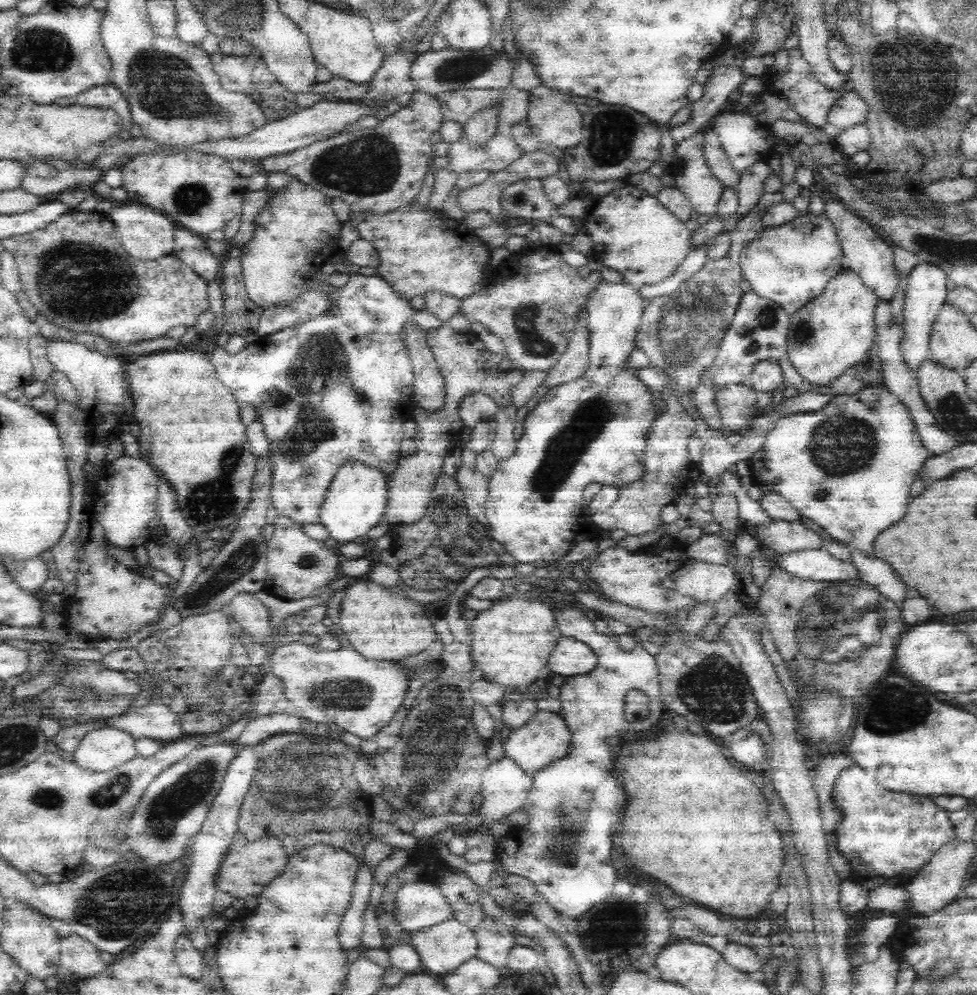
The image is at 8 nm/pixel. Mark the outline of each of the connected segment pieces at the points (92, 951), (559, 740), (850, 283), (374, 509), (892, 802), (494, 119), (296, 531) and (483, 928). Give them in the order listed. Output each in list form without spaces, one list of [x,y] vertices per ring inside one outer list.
[[[78,935],[61,938],[59,951],[61,954],[59,966],[78,974],[81,979],[100,974],[107,965],[100,957],[101,951]]]
[[[538,709],[525,726],[511,730],[508,738],[502,743],[505,756],[514,760],[533,779],[542,768],[568,757],[571,736],[572,732],[560,714]]]
[[[845,267],[826,284],[820,296],[790,315],[787,355],[794,370],[813,389],[823,391],[838,376],[868,360],[868,350],[875,346],[873,314],[879,302],[874,291],[853,270]]]
[[[362,461],[344,463],[333,476],[318,514],[319,523],[326,527],[328,536],[340,545],[356,545],[359,538],[367,536],[367,532],[384,519],[384,510],[388,504],[388,478],[389,475],[380,469]]]
[[[856,765],[840,772],[832,788],[832,801],[840,813],[836,847],[851,865],[851,879],[868,892],[884,885],[909,883],[930,864],[934,853],[955,836],[948,811],[936,806],[930,798],[886,792],[886,788],[878,788],[870,772]]]
[[[499,106],[483,109],[473,115],[464,125],[464,139],[472,147],[484,147],[498,132]]]
[[[277,516],[272,526],[273,532],[267,539],[266,593],[285,600],[300,600],[340,578],[340,560],[335,549],[310,539],[299,524],[286,516]]]
[[[482,919],[475,926],[478,943],[476,958],[490,966],[505,971],[510,950],[514,948],[514,935],[508,925],[494,919]]]

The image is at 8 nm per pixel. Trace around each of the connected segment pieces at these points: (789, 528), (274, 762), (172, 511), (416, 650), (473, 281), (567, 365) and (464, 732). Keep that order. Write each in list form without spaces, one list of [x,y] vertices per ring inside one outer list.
[[[774,520],[767,525],[756,525],[753,535],[760,544],[765,544],[777,553],[822,549],[826,544],[820,535],[801,521]]]
[[[290,732],[290,735],[271,736],[262,743],[257,771],[240,807],[239,834],[248,841],[264,837],[281,840],[288,856],[315,844],[325,844],[344,849],[356,858],[361,858],[364,848],[374,838],[370,831],[369,806],[372,795],[365,793],[353,773],[353,766],[360,752],[339,740],[328,736]]]
[[[157,478],[156,510],[159,522],[164,524],[167,536],[176,545],[184,545],[192,540],[192,527],[186,522],[182,511],[176,502],[175,490],[168,486],[168,482]]]
[[[355,580],[344,591],[346,594],[341,603],[339,626],[348,639],[347,645],[363,658],[397,661],[426,651],[437,640],[433,627],[434,621],[427,618],[427,612],[420,603],[410,598],[399,598],[391,594],[388,587],[366,580]]]
[[[410,203],[386,214],[366,214],[358,222],[354,220],[354,225],[358,227],[360,239],[370,242],[380,257],[376,274],[406,300],[412,300],[414,296],[430,291],[465,299],[480,292],[485,283],[483,273],[487,270],[490,260],[490,247],[478,239],[474,229],[469,229],[462,220],[450,219],[445,213],[438,213],[430,205],[418,209]]]
[[[580,307],[567,349],[558,362],[547,371],[544,379],[547,387],[572,383],[580,376],[584,376],[584,370],[588,368],[588,323],[586,322],[587,310]]]
[[[460,642],[444,645],[440,661],[444,670],[438,678],[428,682],[416,695],[414,704],[402,726],[401,737],[394,748],[378,752],[371,757],[371,765],[382,780],[381,795],[393,808],[390,823],[398,820],[398,814],[403,812],[414,822],[429,816],[441,817],[444,814],[471,814],[474,812],[472,800],[480,792],[482,773],[490,766],[491,761],[486,757],[488,740],[478,735],[473,726],[471,716],[473,704],[470,686],[476,677],[472,662],[471,648]]]

